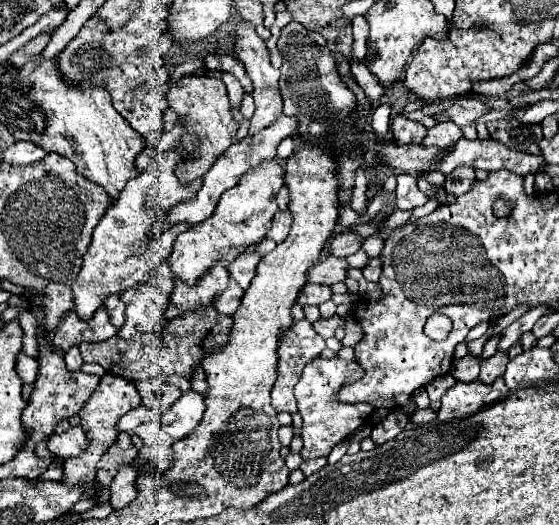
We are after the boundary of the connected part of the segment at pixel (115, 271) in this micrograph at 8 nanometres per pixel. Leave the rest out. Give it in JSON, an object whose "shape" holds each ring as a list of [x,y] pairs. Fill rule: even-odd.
{"shape":[[[182,136],[182,144],[178,150],[172,150],[172,152],[164,152],[160,158],[156,158],[148,170],[144,170],[138,178],[132,178],[122,194],[118,196],[118,206],[110,208],[102,220],[98,222],[98,226],[94,228],[94,234],[92,234],[92,244],[88,248],[88,252],[84,254],[84,262],[82,262],[82,268],[72,284],[72,294],[74,294],[74,308],[72,312],[76,312],[76,316],[80,320],[90,320],[94,316],[94,312],[104,304],[104,300],[110,296],[110,294],[122,294],[124,290],[128,288],[136,288],[138,284],[146,282],[148,278],[148,272],[150,272],[150,266],[146,260],[136,260],[138,256],[142,256],[150,244],[150,238],[146,238],[146,230],[150,230],[152,222],[164,214],[164,210],[168,210],[170,206],[186,200],[186,198],[192,198],[198,190],[200,190],[200,178],[198,182],[190,182],[190,186],[182,186],[180,180],[174,176],[174,168],[176,164],[180,162],[180,156],[188,150],[194,150],[194,138],[190,136]],[[160,184],[162,186],[162,196],[156,198],[156,206],[154,210],[144,210],[144,198],[146,198],[146,192]]]}

